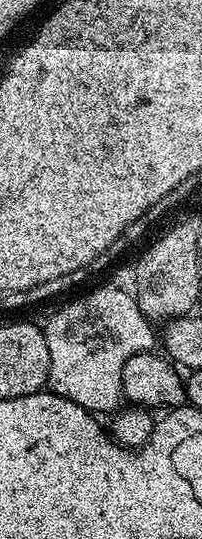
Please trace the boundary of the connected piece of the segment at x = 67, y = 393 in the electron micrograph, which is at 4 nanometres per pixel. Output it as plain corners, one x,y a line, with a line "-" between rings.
106,284
103,288
94,288
75,300
70,300
47,324
44,324
46,341
48,342
48,378
49,391
55,392
68,402
76,402
76,406
84,406
84,410
95,414
110,412
114,414
123,407
124,397
121,386
121,374
124,364
133,355
149,352
156,344
156,328
140,310
133,291
125,292
114,284

